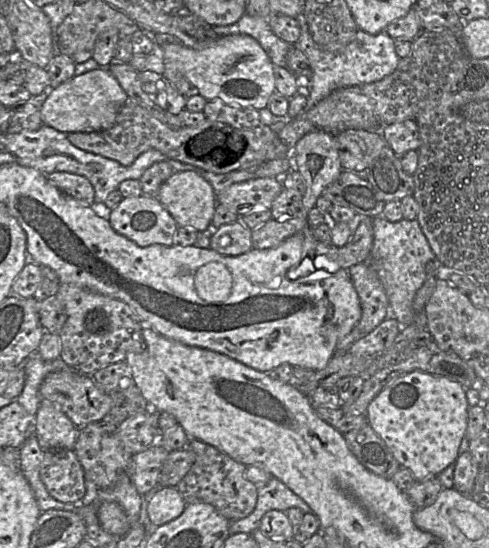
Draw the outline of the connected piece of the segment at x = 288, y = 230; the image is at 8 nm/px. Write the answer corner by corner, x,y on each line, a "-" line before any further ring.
301,204
300,211
292,218
284,220
270,219
252,230
252,248
259,250
274,248
307,225
307,216
303,214

